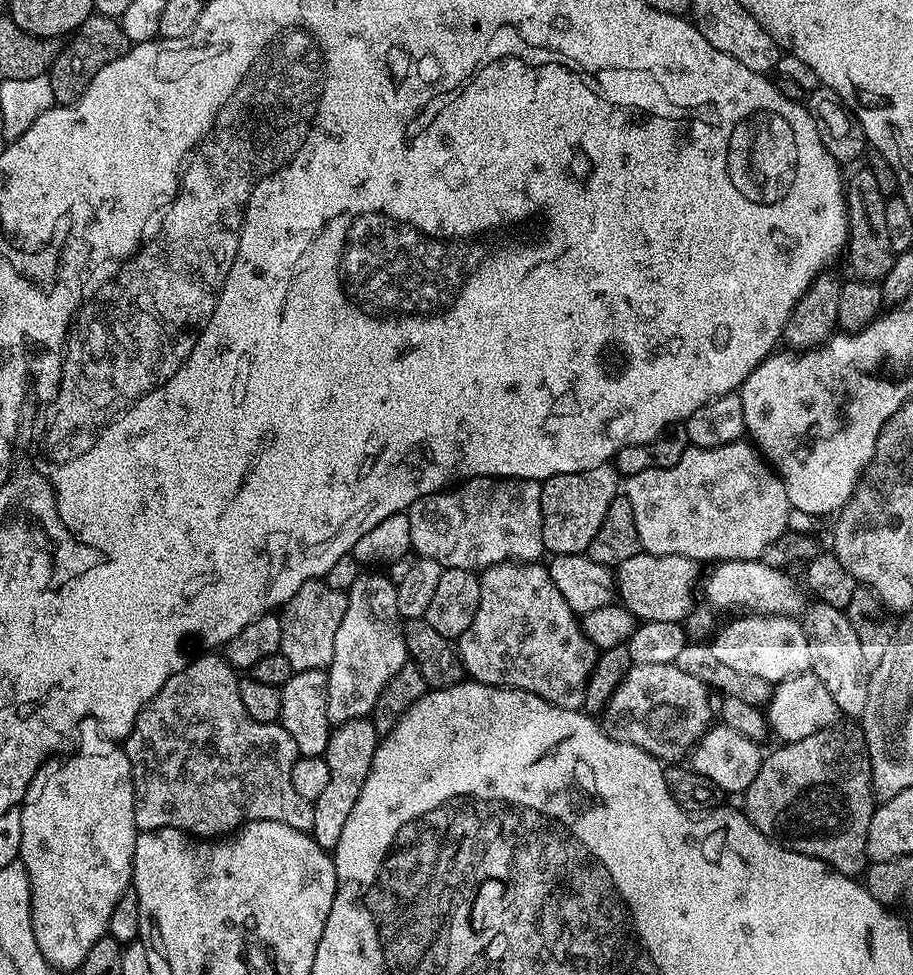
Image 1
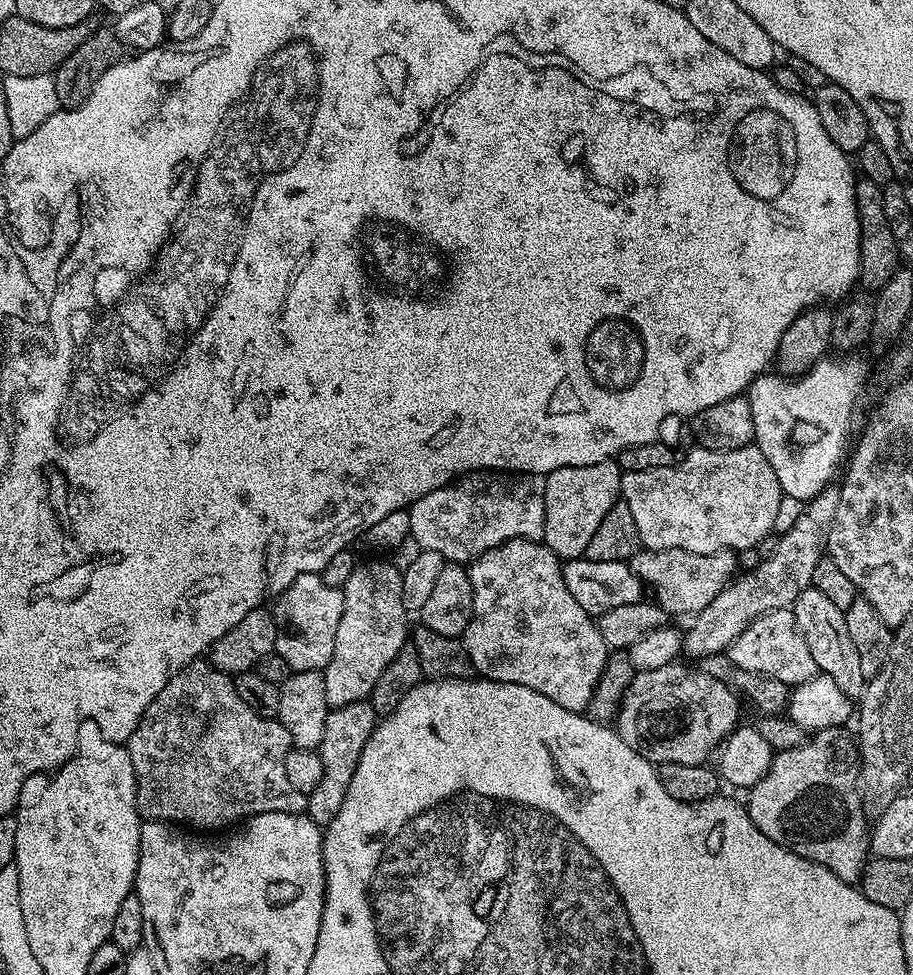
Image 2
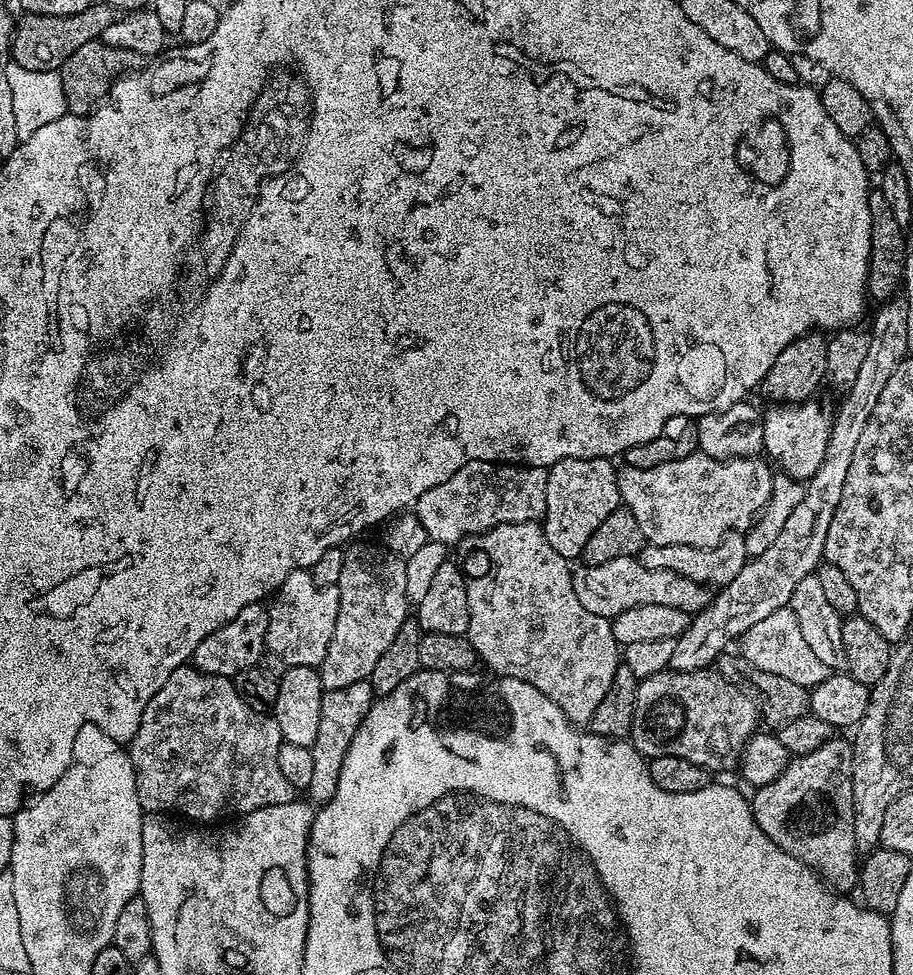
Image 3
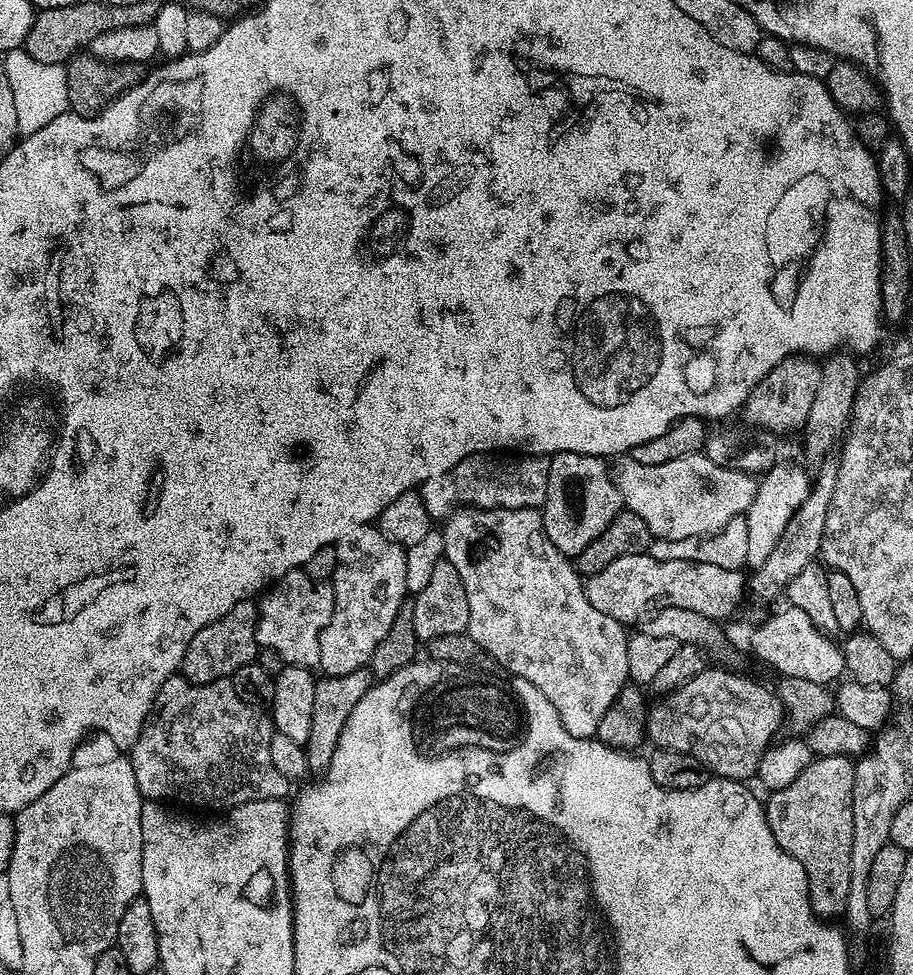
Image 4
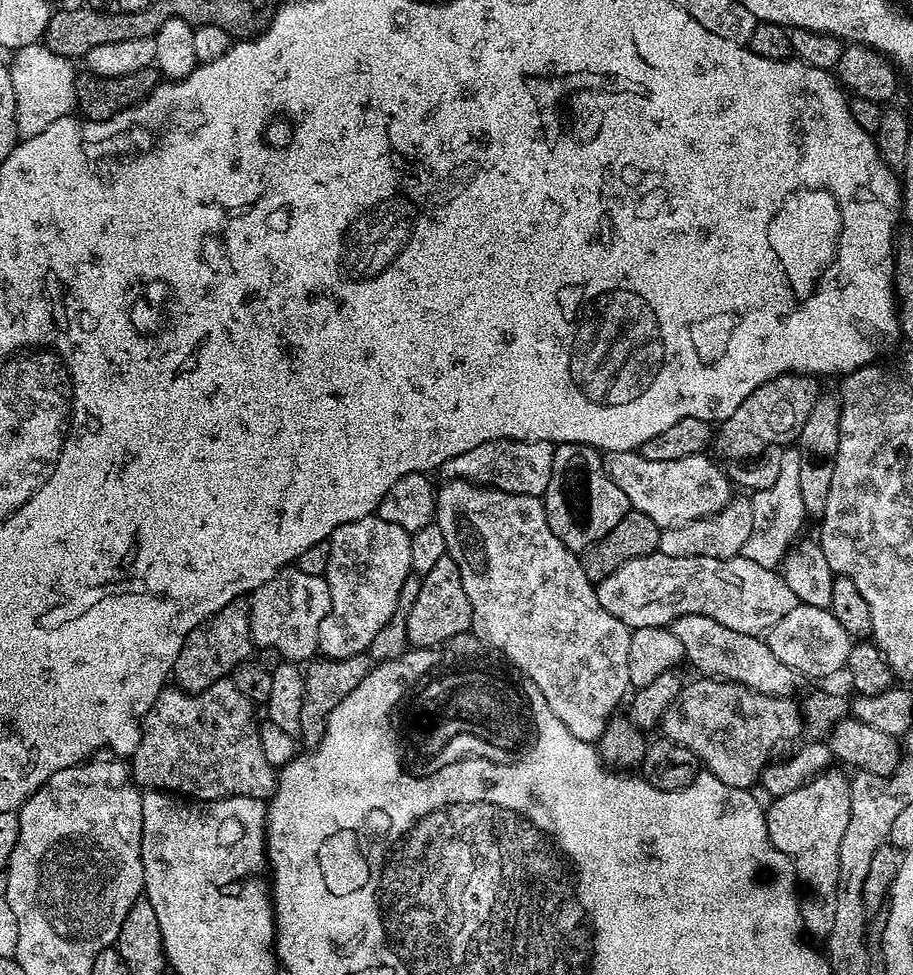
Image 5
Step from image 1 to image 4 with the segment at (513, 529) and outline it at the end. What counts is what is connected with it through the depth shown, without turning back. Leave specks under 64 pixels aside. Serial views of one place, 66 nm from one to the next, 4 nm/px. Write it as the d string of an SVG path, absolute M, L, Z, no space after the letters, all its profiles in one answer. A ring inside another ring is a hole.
M500 454L471 456L458 466L430 478L418 491L433 521L444 522L458 508L534 508L539 509L546 498L548 460L543 456L517 455L517 460L504 460Z

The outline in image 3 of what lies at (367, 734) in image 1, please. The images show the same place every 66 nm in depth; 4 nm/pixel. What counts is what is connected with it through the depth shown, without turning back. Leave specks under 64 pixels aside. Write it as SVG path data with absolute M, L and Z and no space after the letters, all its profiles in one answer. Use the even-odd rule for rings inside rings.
M371 679L354 682L354 686L346 686L342 690L327 690L322 698L322 715L318 722L318 738L314 742L312 757L314 771L306 796L313 805L323 806L338 790L338 774L342 774L342 762L346 758L346 750L358 730L362 726L362 718L370 710L374 693Z

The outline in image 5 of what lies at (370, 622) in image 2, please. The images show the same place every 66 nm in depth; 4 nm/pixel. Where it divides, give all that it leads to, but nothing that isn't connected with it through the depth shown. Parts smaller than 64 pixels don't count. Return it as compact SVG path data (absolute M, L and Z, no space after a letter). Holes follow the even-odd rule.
M377 514L358 518L354 522L346 522L338 526L328 537L328 569L324 571L324 579L330 586L330 610L326 618L322 618L322 626L318 630L318 652L329 660L345 660L351 656L365 655L374 642L378 630L390 622L394 614L394 606L398 606L398 594L402 594L402 582L413 575L410 562L409 532L392 522L383 521Z

